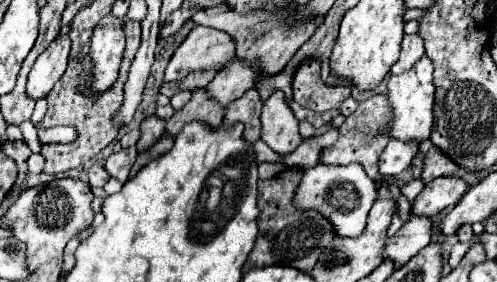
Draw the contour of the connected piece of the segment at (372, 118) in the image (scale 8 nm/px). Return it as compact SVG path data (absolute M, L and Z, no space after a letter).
M374 95L370 99L366 99L364 103L358 105L358 109L348 115L344 119L344 123L338 127L338 141L332 147L326 147L320 151L318 163L324 165L350 165L350 163L360 163L364 167L364 171L368 173L368 177L376 179L378 177L378 157L384 151L388 137L384 133L380 133L380 129L384 129L390 121L390 107L388 107L388 99L382 95Z

